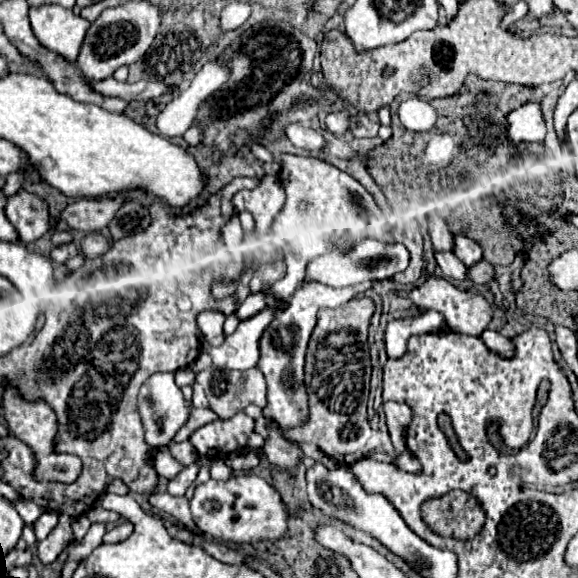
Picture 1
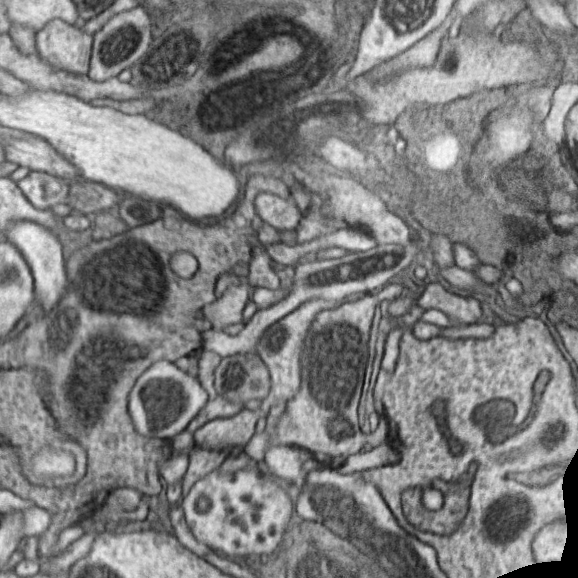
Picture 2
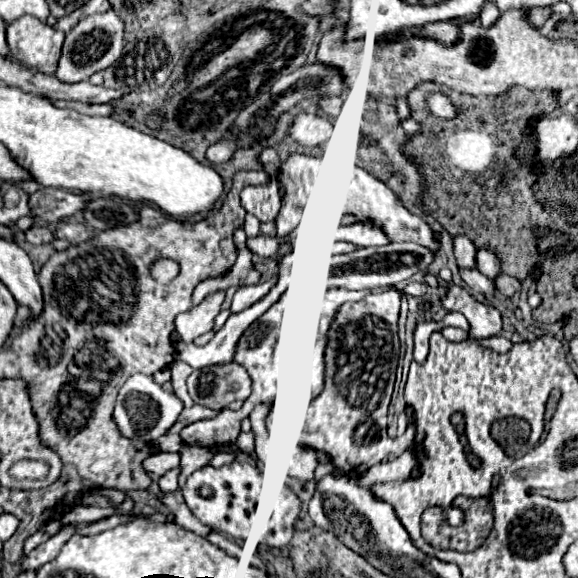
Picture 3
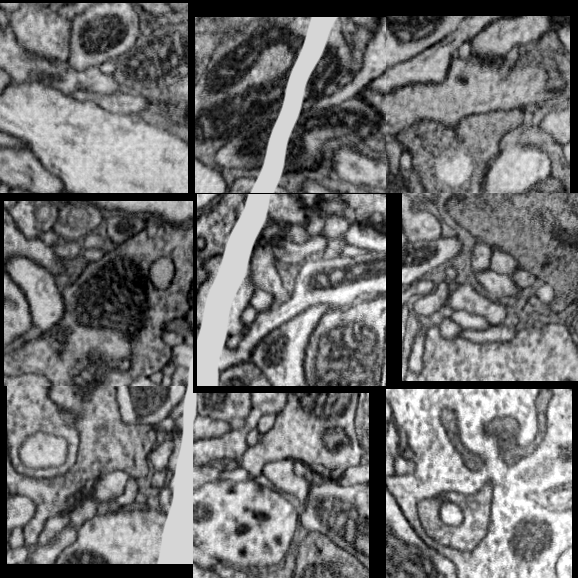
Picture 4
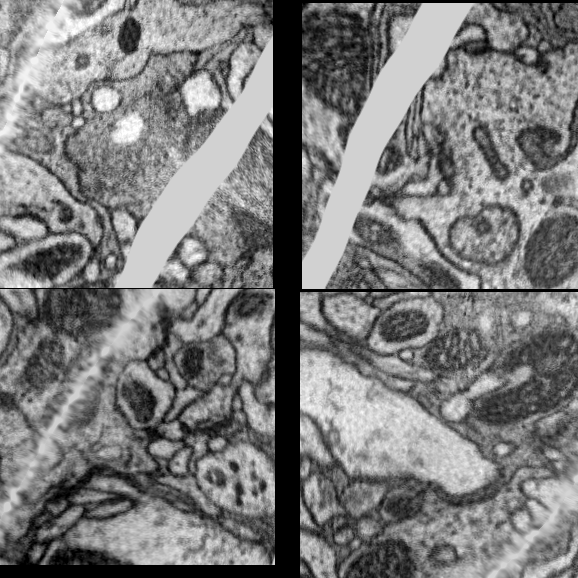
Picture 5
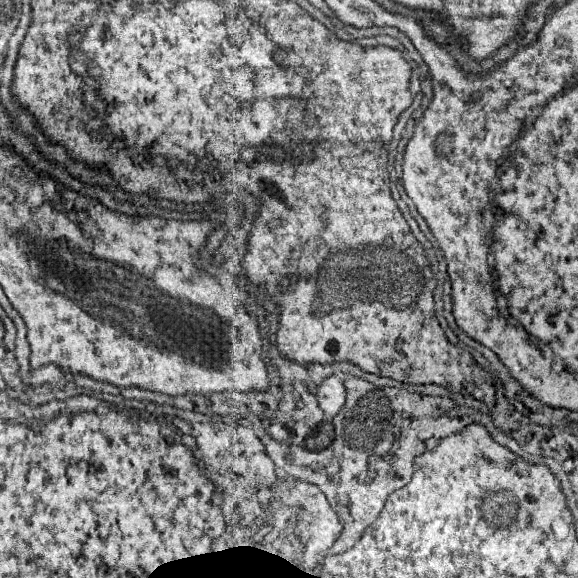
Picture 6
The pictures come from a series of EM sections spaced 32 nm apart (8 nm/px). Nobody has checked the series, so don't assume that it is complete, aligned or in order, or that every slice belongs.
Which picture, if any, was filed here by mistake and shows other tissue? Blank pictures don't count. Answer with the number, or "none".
6

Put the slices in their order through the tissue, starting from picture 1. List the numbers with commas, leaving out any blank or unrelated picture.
1, 5, 3, 2, 4

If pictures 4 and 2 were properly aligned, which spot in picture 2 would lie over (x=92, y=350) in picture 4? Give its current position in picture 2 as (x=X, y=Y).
(x=100, y=337)

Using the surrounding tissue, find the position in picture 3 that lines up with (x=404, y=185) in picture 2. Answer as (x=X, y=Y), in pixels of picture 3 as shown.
(x=420, y=179)

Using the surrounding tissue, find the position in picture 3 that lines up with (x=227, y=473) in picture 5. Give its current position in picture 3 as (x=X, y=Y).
(x=220, y=491)

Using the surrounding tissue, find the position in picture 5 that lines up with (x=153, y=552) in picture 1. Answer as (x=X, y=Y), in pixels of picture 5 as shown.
(x=161, y=528)

